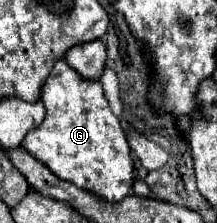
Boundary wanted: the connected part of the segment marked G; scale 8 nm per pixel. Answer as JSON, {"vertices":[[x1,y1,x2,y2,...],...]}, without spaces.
{"vertices":[[58,59,44,83,42,103,46,117,40,127,28,131,22,147,36,159,42,159,54,175,98,195,102,201,118,203,130,195,134,185,134,159,120,119,110,111,100,81,78,77,64,59]]}

